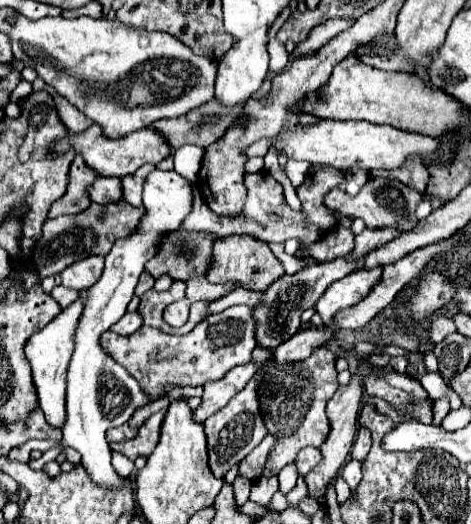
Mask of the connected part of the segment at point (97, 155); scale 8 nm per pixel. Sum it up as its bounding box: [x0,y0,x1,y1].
[50,125,172,177]

